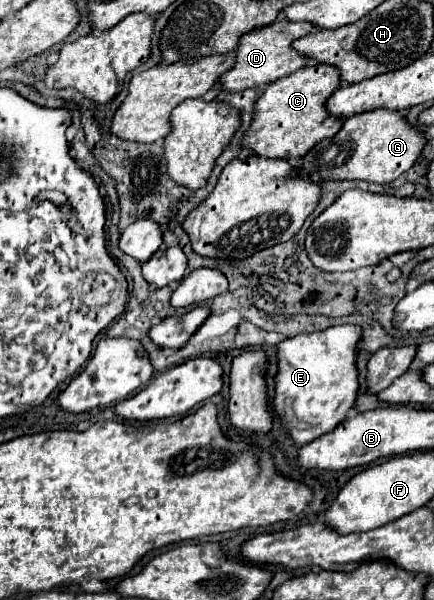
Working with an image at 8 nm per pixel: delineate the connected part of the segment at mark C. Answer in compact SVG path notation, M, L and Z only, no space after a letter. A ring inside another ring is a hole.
M324 63L306 65L294 71L292 75L266 85L262 95L254 103L250 129L244 133L240 145L244 149L250 149L254 155L268 159L290 161L306 155L306 151L312 149L318 141L334 137L342 127L342 121L328 115L324 107L326 99L330 97L330 93L336 91L338 85L340 85L338 69Z

